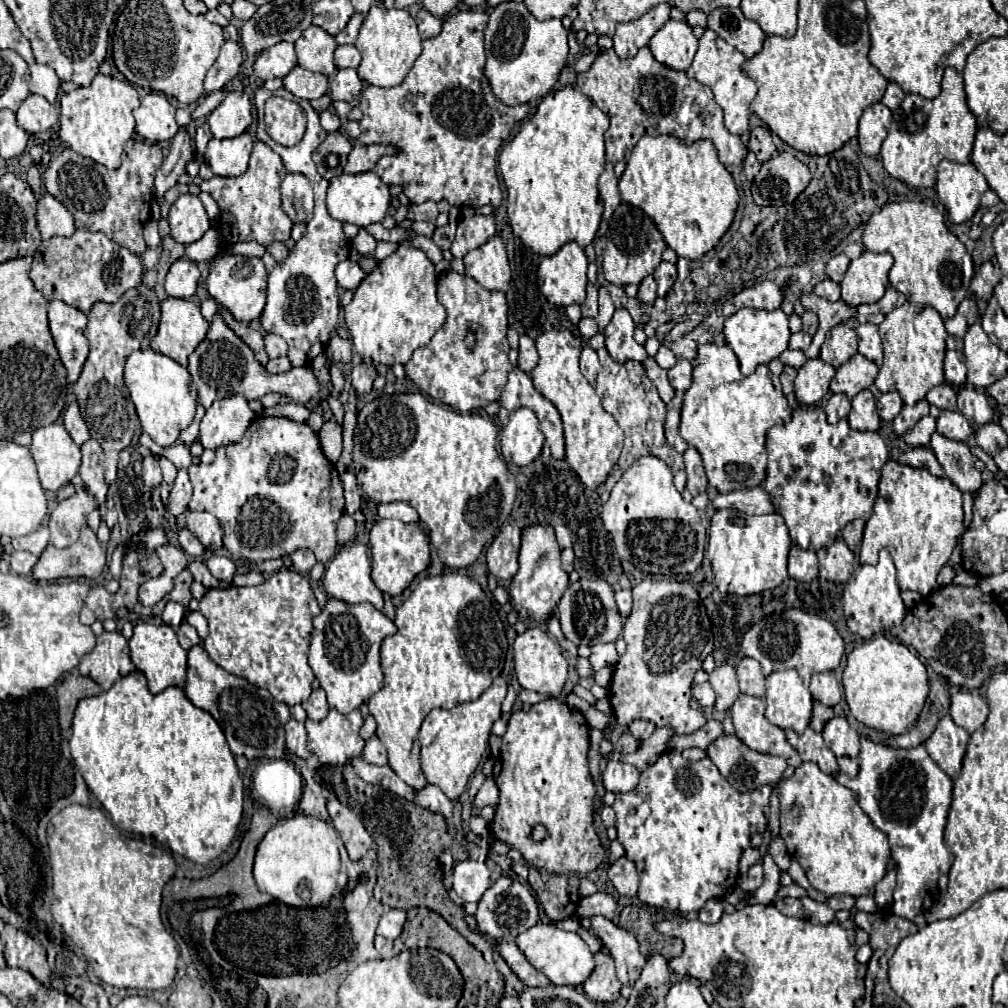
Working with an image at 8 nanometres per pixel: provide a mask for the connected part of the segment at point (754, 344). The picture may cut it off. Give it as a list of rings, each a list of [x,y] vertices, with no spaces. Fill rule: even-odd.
[[[742,308],[736,314],[732,314],[730,318],[726,318],[724,336],[726,336],[726,344],[734,350],[736,358],[740,362],[742,374],[748,376],[756,370],[758,364],[768,364],[770,360],[778,358],[786,350],[788,338],[790,338],[788,316],[780,308],[772,310],[772,312],[764,312],[764,310],[756,310],[756,308]]]

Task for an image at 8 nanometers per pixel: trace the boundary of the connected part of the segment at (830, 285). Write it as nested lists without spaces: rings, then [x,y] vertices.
[[[822,280],[820,284],[816,284],[816,288],[814,288],[814,294],[816,296],[822,296],[822,298],[826,298],[826,300],[830,300],[830,302],[836,302],[836,300],[840,300],[840,286],[834,282],[834,280]]]

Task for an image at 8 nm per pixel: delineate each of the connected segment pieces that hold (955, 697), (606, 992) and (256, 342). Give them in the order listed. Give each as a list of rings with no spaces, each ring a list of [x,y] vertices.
[[[958,690],[950,696],[950,714],[960,728],[964,728],[966,732],[974,732],[986,722],[988,706],[978,692]]]
[[[600,950],[594,958],[596,958],[596,968],[590,974],[590,978],[584,982],[584,992],[594,1002],[610,1004],[620,996],[620,988],[622,988],[614,972],[614,960],[610,954],[604,954],[604,950]]]
[[[220,308],[220,314],[222,314],[222,318],[224,318],[224,322],[254,350],[254,354],[256,354],[256,358],[258,358],[258,362],[262,364],[262,366],[266,366],[268,364],[268,354],[266,354],[266,350],[264,350],[264,342],[262,342],[262,334],[258,332],[258,330],[252,330],[248,324],[244,324],[244,322],[238,322],[226,308]]]

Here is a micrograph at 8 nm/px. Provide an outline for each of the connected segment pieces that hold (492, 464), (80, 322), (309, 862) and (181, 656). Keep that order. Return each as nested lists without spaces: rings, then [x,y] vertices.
[[[420,392],[380,396],[358,412],[352,452],[354,474],[360,488],[364,488],[364,494],[374,502],[408,502],[418,510],[444,566],[456,570],[468,568],[480,558],[486,544],[506,522],[516,500],[516,480],[502,454],[496,452],[496,436],[498,428],[490,418],[480,414],[460,414],[450,406],[426,400]]]
[[[54,300],[48,304],[48,322],[60,360],[68,372],[66,380],[72,386],[82,372],[84,360],[88,358],[88,340],[84,336],[88,318],[84,312]]]
[[[296,814],[290,820],[278,822],[274,828],[268,830],[268,834],[262,838],[256,850],[254,880],[260,892],[266,892],[274,900],[296,908],[313,908],[326,904],[332,898],[332,892],[336,888],[338,870],[340,870],[340,853],[337,842],[339,842],[338,832],[330,822],[312,818],[312,816],[304,816],[304,814]]]
[[[146,622],[136,624],[134,626],[134,636],[130,638],[128,644],[130,644],[130,658],[132,658],[134,666],[148,678],[148,690],[152,694],[158,694],[168,686],[184,686],[184,682],[186,682],[186,650],[178,644],[176,632],[170,626],[166,626],[166,624],[156,626],[156,624],[146,624]]]

